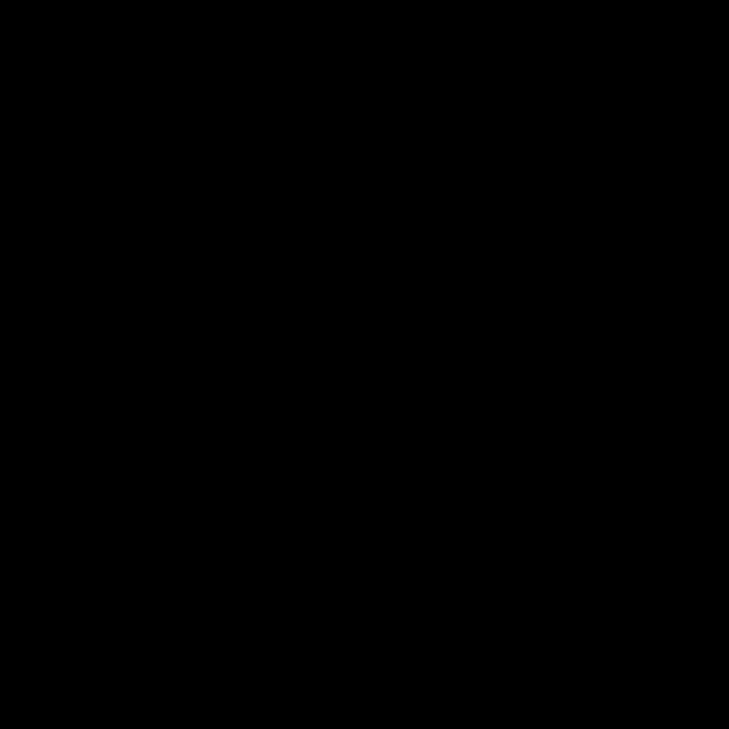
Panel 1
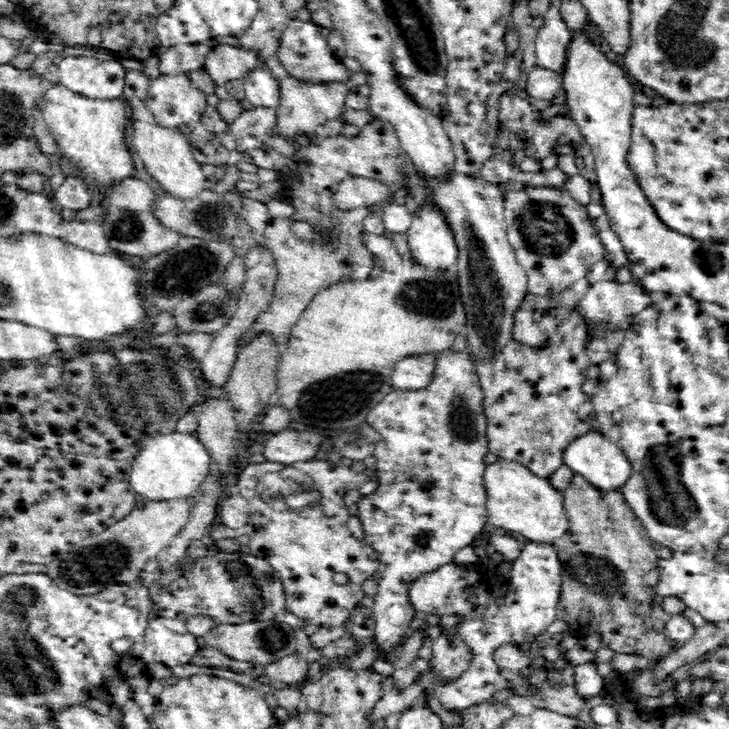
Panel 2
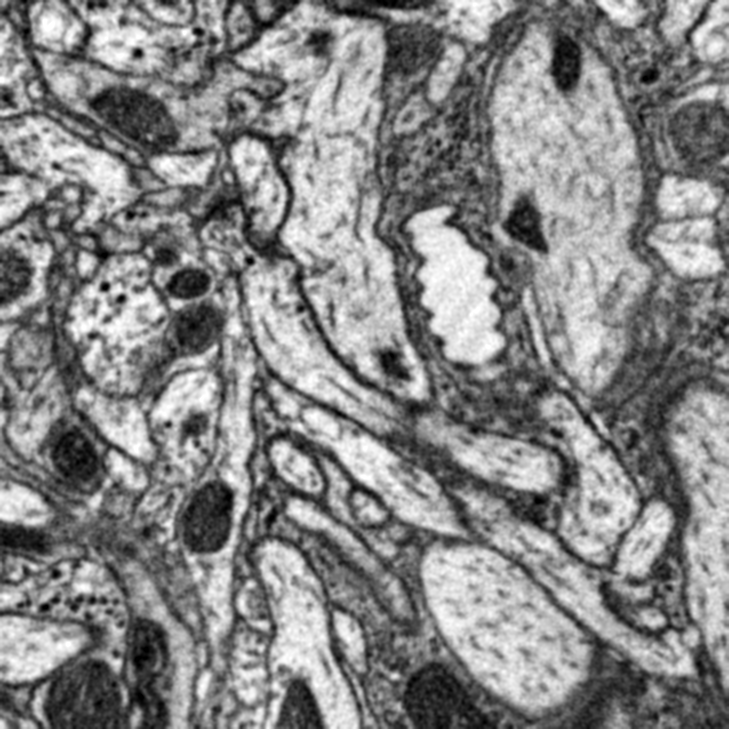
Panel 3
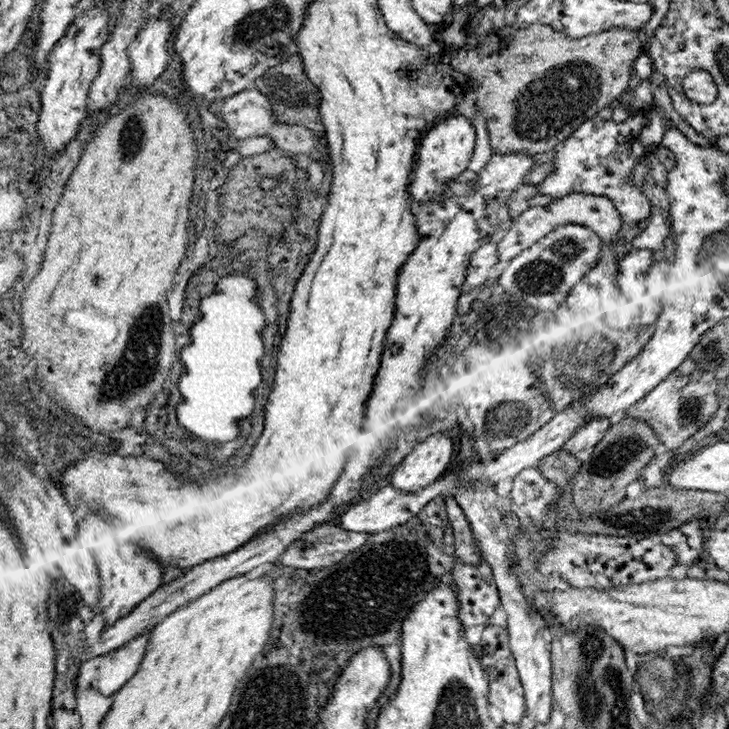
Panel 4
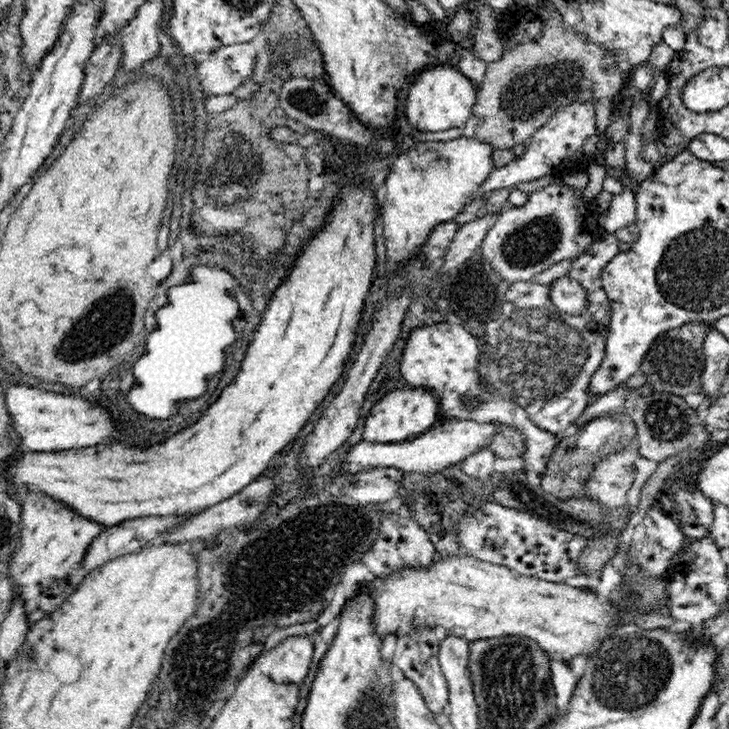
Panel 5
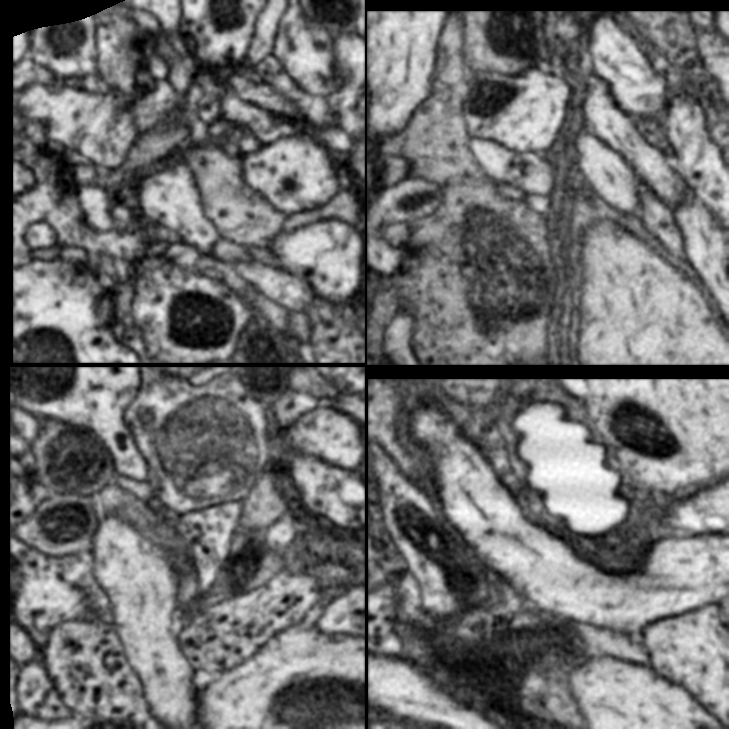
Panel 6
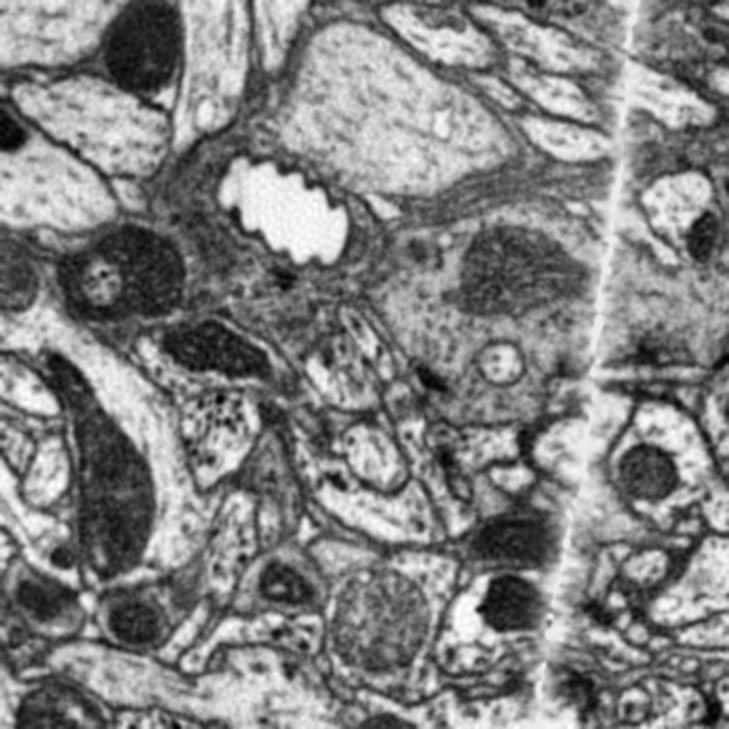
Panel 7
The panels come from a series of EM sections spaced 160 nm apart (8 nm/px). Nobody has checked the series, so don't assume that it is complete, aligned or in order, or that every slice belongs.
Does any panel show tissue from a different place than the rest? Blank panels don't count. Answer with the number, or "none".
2

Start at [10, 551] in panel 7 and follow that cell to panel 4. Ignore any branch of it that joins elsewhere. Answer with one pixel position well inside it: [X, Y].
[495, 650]

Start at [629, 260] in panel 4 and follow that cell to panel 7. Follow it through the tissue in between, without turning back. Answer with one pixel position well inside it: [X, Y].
[379, 630]

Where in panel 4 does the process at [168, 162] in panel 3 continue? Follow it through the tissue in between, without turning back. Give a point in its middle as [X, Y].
[453, 227]

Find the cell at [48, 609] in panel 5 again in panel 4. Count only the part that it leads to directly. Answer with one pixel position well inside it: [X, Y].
[130, 576]

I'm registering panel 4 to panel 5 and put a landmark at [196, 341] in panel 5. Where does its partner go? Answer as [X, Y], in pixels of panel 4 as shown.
[217, 405]

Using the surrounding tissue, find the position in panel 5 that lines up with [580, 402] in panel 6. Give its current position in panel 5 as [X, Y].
[154, 307]

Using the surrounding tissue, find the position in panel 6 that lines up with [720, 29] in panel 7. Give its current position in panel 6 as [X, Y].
[707, 39]

